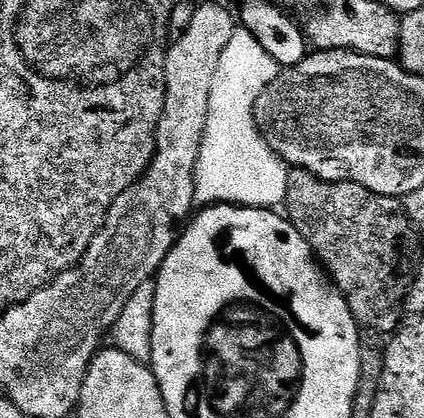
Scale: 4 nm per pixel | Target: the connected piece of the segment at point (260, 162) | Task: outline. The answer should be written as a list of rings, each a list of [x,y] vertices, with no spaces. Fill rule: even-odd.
[[[260,51],[237,53],[233,62],[223,59],[215,71],[207,127],[195,167],[196,204],[248,205],[251,209],[273,209],[284,202],[290,166],[277,157],[253,124],[253,108],[259,95],[279,72],[271,55]]]

